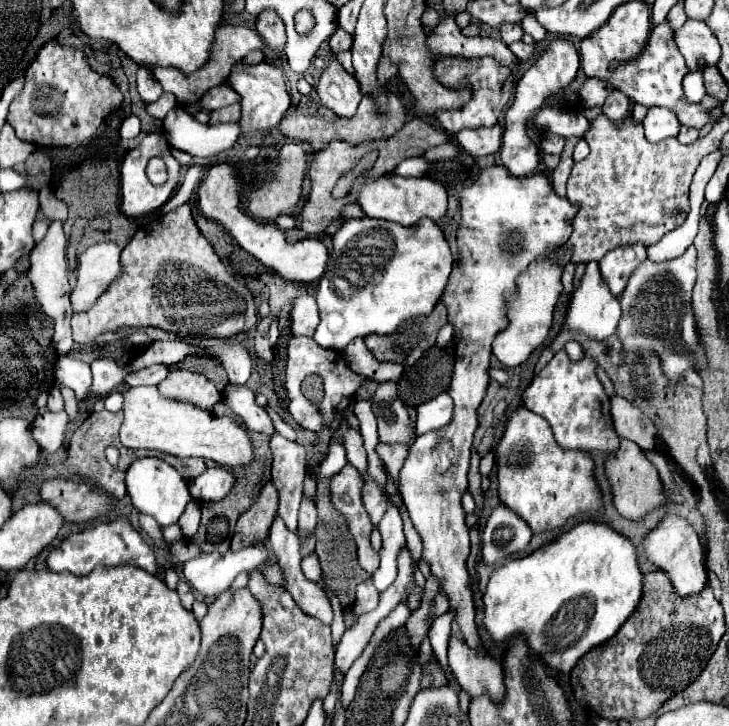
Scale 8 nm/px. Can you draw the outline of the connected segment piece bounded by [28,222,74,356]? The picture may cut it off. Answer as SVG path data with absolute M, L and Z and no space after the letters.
M52 222L46 238L34 246L30 252L30 270L28 270L28 282L34 292L34 300L40 304L44 314L48 314L54 320L54 336L52 346L54 350L64 356L72 350L72 330L70 330L70 318L72 318L72 304L70 304L70 284L68 284L68 264L66 264L66 242L64 242L64 224Z

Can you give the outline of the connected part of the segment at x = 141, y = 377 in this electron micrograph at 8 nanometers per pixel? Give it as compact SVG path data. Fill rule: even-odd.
M154 364L154 366L146 366L140 370L130 372L124 378L126 386L152 386L152 384L160 384L168 374L168 366L164 364Z

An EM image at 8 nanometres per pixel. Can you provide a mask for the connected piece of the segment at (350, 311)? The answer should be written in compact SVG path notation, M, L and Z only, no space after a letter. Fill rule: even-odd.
M368 216L362 220L346 220L334 236L334 250L328 258L324 276L320 276L318 282L316 304L320 312L320 324L314 340L322 348L344 350L354 338L366 338L370 334L392 334L400 322L432 312L448 284L452 264L454 258L444 232L428 218L420 220L412 228Z

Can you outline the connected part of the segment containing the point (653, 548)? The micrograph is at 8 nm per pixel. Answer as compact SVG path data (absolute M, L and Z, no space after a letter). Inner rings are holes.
M666 516L656 530L652 530L646 540L644 548L648 554L648 560L654 562L660 570L668 572L672 578L672 584L676 588L676 594L680 596L690 596L700 592L706 586L706 574L704 574L704 548L694 532L694 528L678 516Z

